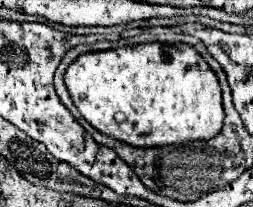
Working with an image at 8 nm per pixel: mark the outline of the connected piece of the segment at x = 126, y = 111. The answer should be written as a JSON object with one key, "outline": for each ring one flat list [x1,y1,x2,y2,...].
{"outline":[[138,44,78,56,66,70,66,88,78,112,100,132,132,146,168,146,210,140,220,134,224,108,220,84,212,68,188,44]]}

